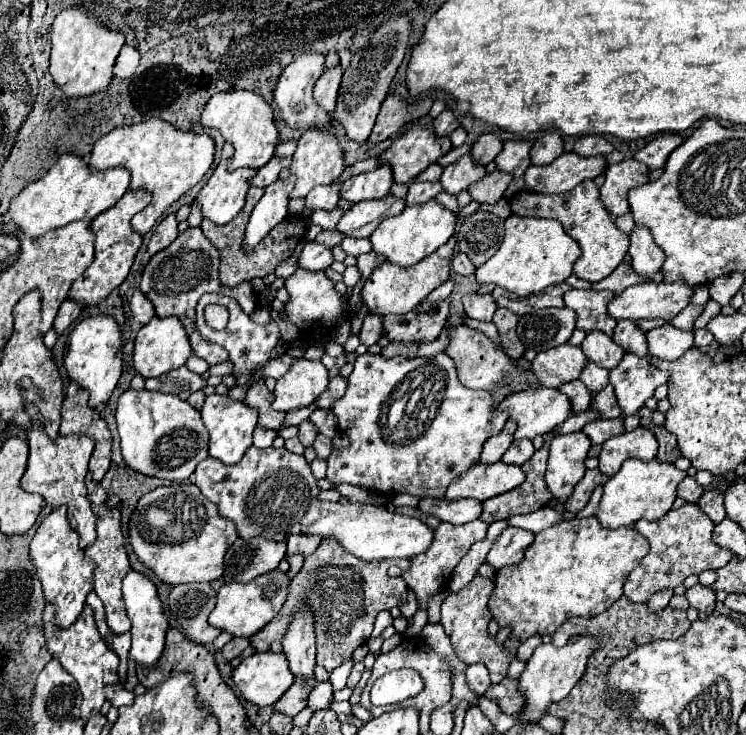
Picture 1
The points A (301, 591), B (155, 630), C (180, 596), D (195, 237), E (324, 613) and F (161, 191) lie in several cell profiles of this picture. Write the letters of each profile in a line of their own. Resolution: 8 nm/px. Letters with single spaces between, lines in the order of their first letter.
A E
B
C
D
F

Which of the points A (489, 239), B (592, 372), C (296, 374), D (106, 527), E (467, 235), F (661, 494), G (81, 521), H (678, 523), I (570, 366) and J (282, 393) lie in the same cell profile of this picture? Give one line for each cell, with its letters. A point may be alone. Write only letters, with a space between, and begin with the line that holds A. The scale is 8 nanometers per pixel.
A E
B
C J
D
F
G
H
I

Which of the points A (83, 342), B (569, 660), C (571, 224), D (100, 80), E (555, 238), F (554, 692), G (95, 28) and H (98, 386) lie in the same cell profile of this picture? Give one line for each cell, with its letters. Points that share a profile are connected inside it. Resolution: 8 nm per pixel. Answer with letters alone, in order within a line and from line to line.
A H
B F
C
D G
E

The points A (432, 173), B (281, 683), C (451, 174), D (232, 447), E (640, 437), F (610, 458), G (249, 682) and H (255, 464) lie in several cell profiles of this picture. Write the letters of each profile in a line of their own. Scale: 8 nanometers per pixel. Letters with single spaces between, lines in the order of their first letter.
A
B G
C
D
E F
H

